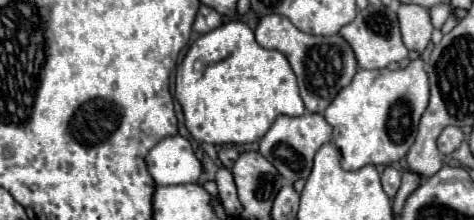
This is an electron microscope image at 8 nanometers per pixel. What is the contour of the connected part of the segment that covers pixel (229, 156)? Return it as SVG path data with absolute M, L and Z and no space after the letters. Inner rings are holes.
M223 146L223 148L217 152L217 156L219 156L219 160L223 162L225 168L233 166L233 162L237 160L237 154L239 154L239 152L237 152L233 146Z

